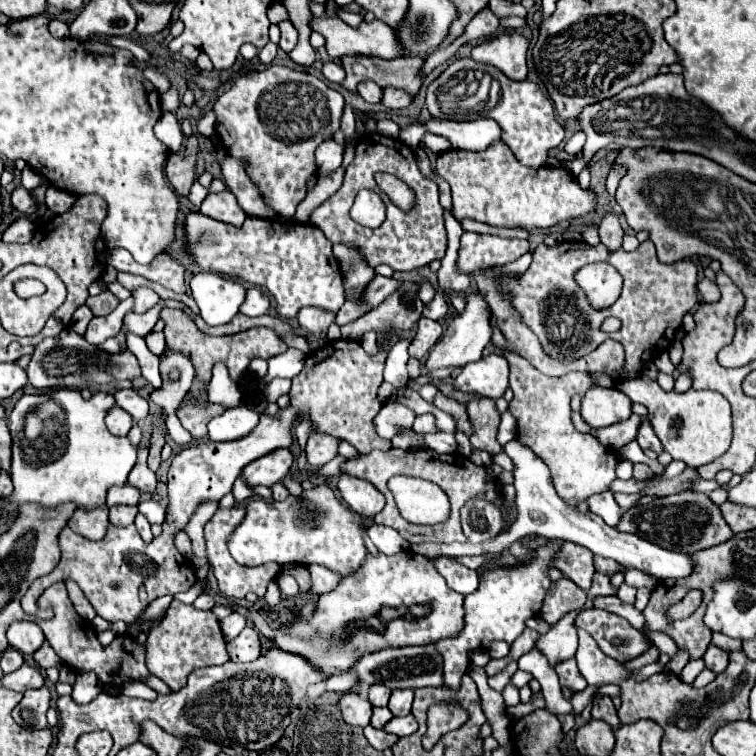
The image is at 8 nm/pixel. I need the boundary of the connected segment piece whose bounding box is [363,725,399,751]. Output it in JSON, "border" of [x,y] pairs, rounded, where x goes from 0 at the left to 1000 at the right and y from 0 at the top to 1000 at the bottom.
{"border":[[[485,959],[485,962],[480,964],[480,970],[483,970],[488,985],[493,985],[493,988],[501,991],[501,993],[520,988],[520,985],[525,983],[525,978],[528,978],[528,975],[522,975],[522,972],[517,972],[517,970],[509,970],[507,964],[493,964],[491,959]]]}

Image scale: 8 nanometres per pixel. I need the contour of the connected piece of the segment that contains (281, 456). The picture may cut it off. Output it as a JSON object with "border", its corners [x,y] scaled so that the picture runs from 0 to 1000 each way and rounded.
{"border":[[[364,594],[337,610],[332,610],[329,615],[321,618],[319,631],[324,634],[327,644],[340,644],[340,642],[364,642],[369,634],[374,634],[388,612],[388,602],[382,599],[382,594]]]}

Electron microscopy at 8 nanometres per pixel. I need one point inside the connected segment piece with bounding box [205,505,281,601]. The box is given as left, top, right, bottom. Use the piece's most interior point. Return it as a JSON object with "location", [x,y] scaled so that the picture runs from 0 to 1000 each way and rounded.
{"location":[311,769]}

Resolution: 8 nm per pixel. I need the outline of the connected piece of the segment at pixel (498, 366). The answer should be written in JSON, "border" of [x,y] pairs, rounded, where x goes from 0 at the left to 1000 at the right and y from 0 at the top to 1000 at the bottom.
{"border":[[[647,467],[644,472],[636,472],[634,478],[615,483],[604,493],[599,512],[615,520],[634,520],[647,528],[660,528],[671,515],[671,501],[673,501],[671,475],[657,467]]]}

